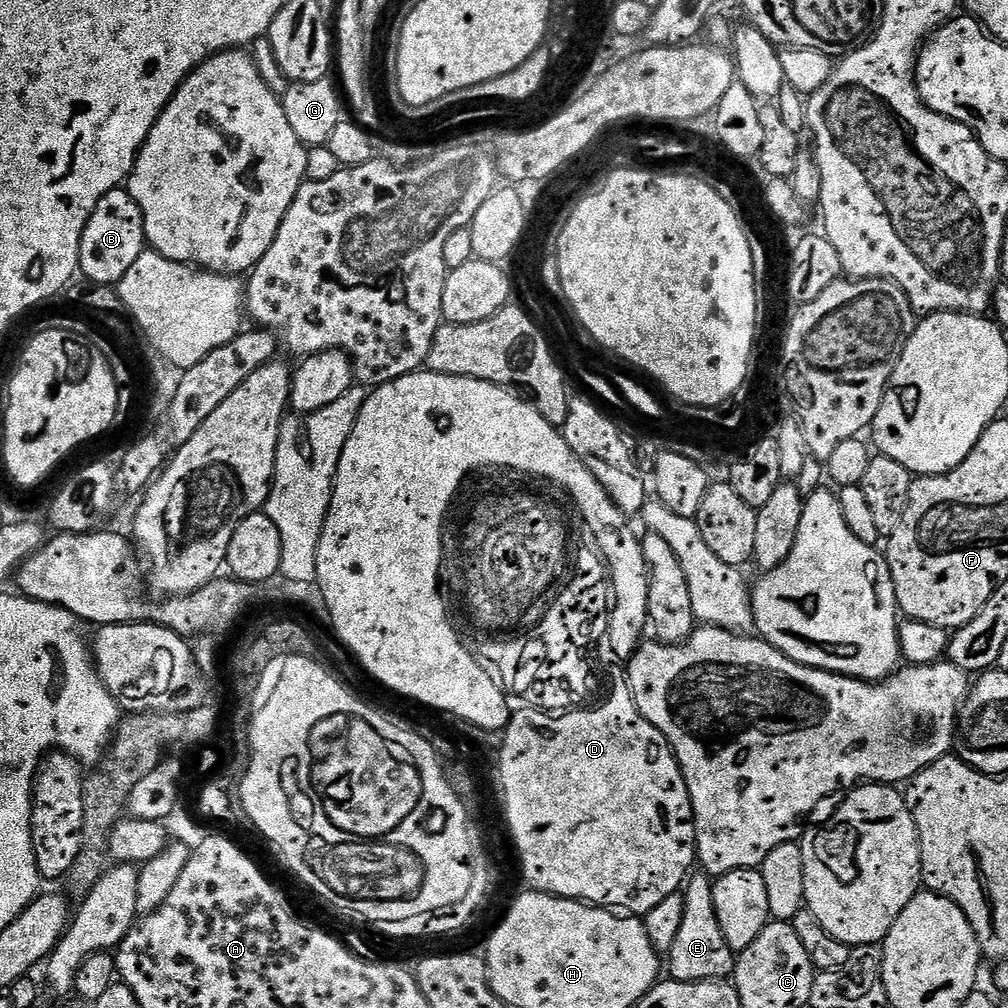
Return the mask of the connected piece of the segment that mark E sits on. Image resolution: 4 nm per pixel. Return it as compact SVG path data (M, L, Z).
M693 875L683 885L682 926L674 938L674 946L670 946L666 953L666 972L671 979L682 982L727 981L736 967L736 956L730 950L726 938L722 938L722 926L718 926L718 914L714 914L713 881L707 875L699 875Z

